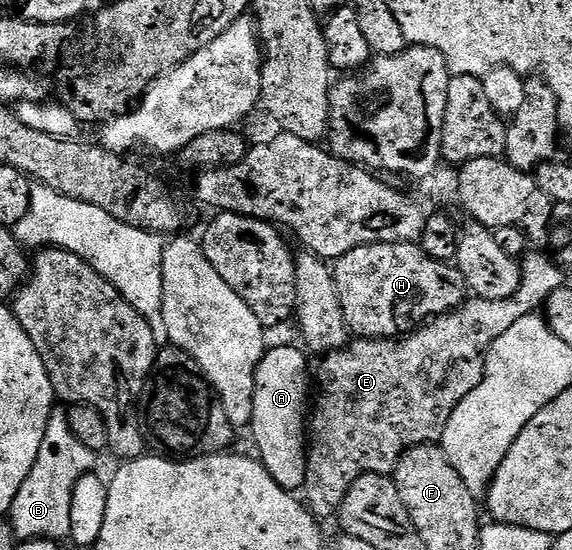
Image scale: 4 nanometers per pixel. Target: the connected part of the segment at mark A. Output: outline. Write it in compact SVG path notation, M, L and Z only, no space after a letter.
M271 347L258 364L254 379L254 413L250 419L249 431L254 431L254 444L258 447L257 459L272 474L272 478L282 488L298 490L306 483L306 449L308 447L308 404L306 395L312 392L312 372L306 369L307 353L301 347Z

